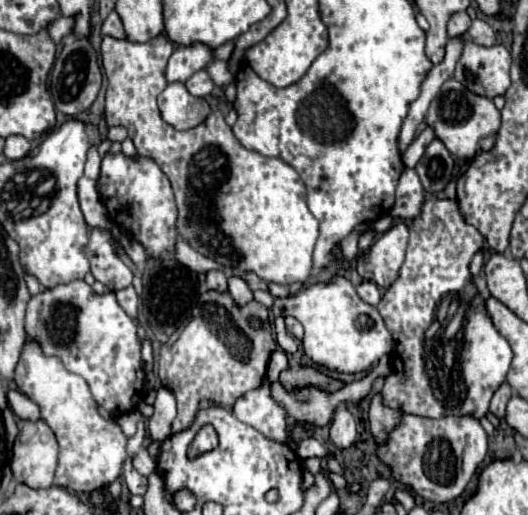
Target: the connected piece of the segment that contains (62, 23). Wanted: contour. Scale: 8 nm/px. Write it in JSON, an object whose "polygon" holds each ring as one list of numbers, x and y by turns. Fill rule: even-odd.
{"polygon":[[60,16,56,22,52,22,52,24,48,26,50,38,52,38,54,42,60,42,64,36,72,34,72,26,74,26,74,22,70,22,70,18,62,18,62,16]]}

